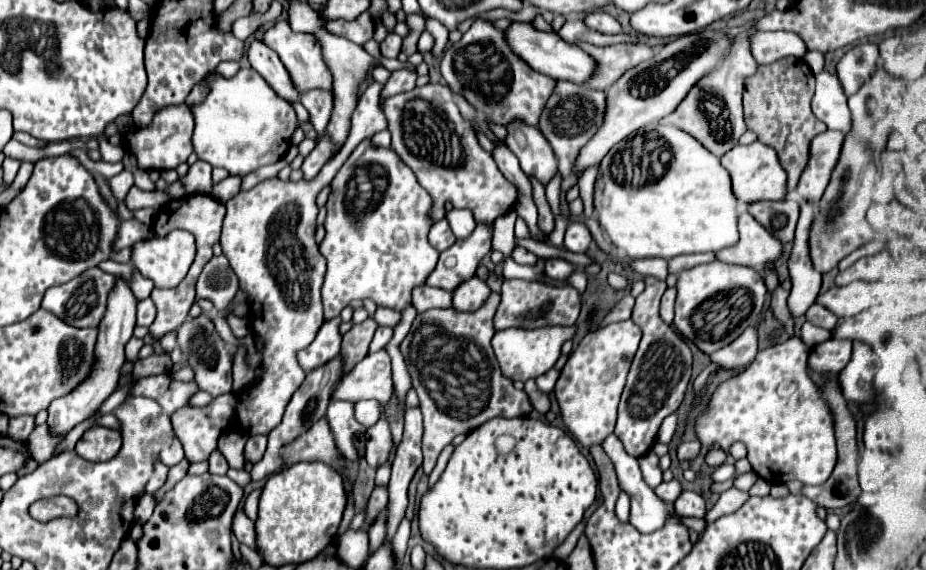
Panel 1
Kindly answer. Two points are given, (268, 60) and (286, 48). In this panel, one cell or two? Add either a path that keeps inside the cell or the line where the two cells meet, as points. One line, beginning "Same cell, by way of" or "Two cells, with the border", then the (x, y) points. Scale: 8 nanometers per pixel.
Two cells, with the border (261, 37), (261, 40), (280, 57), (280, 61), (282, 61), (288, 75), (290, 75), (290, 79), (298, 90), (299, 96)

